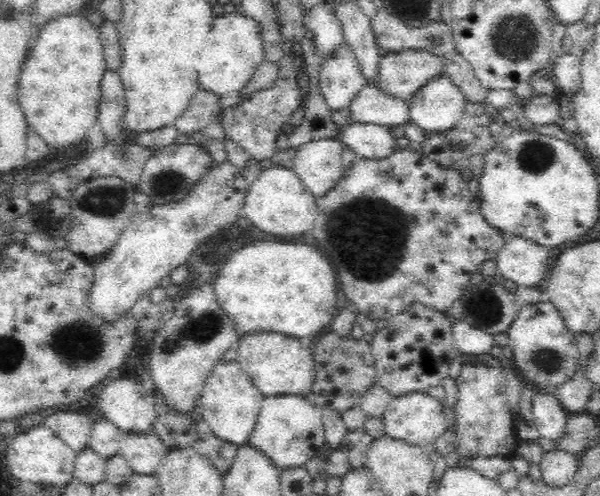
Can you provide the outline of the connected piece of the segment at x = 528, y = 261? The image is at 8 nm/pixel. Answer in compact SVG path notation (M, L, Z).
M527 239L504 241L493 258L496 272L519 287L543 284L552 267L549 250Z

